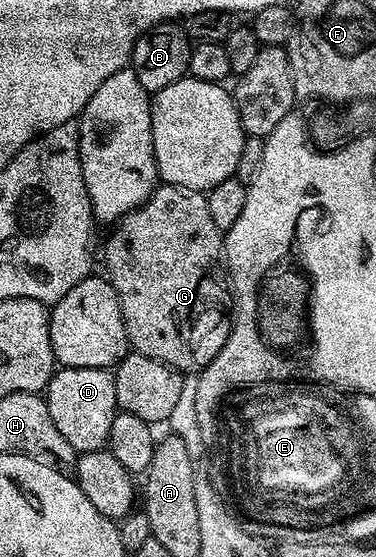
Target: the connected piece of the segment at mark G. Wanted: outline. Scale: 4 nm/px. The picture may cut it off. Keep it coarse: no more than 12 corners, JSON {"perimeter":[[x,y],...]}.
{"perimeter":[[201,192],[112,228],[128,345],[180,374],[225,346],[233,289]]}

